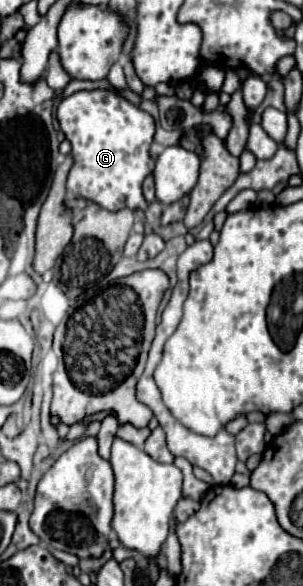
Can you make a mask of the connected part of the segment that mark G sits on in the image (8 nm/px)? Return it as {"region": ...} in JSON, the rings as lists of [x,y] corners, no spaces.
{"region":[[[97,88],[63,98],[57,108],[57,120],[65,138],[73,146],[73,168],[67,178],[67,190],[75,198],[83,198],[111,212],[123,208],[133,212],[145,210],[147,202],[141,194],[141,184],[155,166],[151,156],[155,138],[153,116],[125,100],[115,88]]]}

